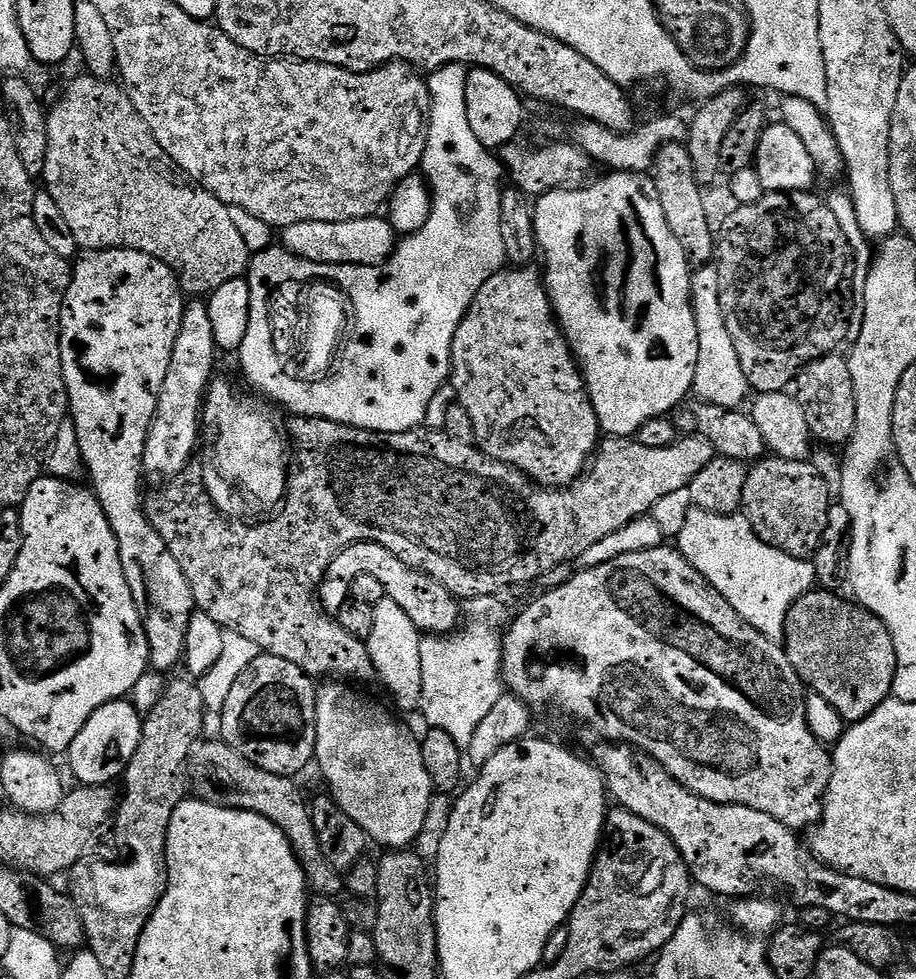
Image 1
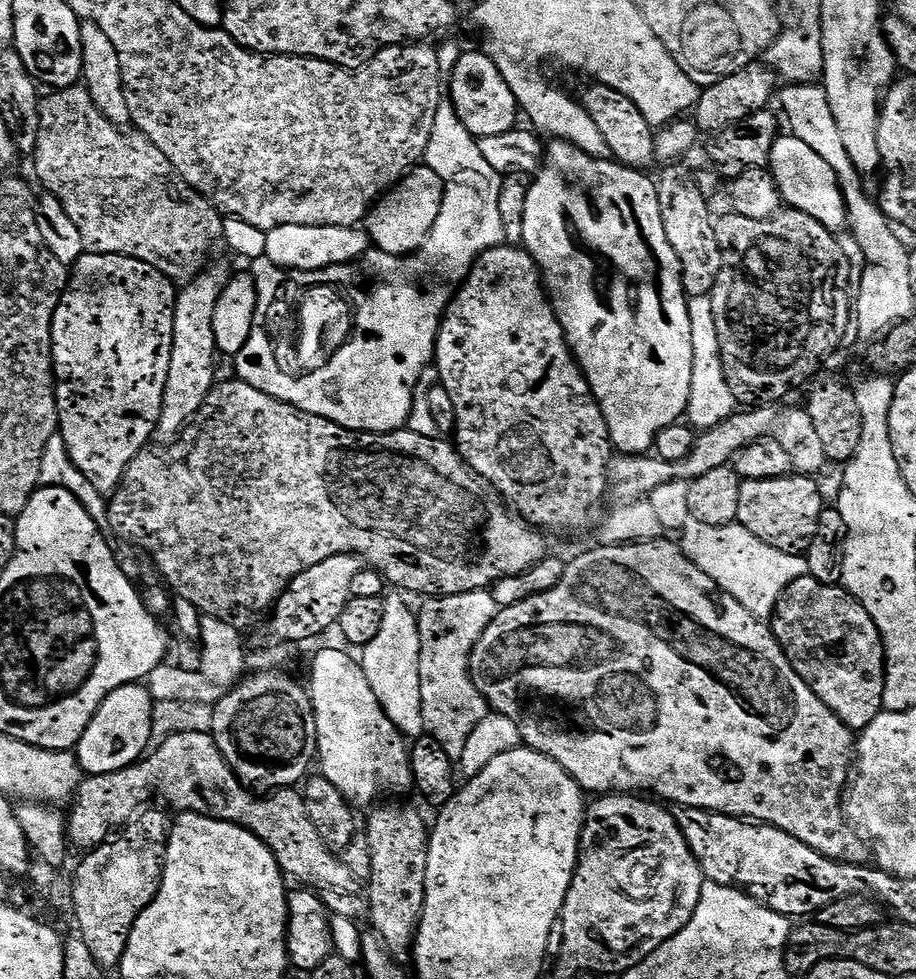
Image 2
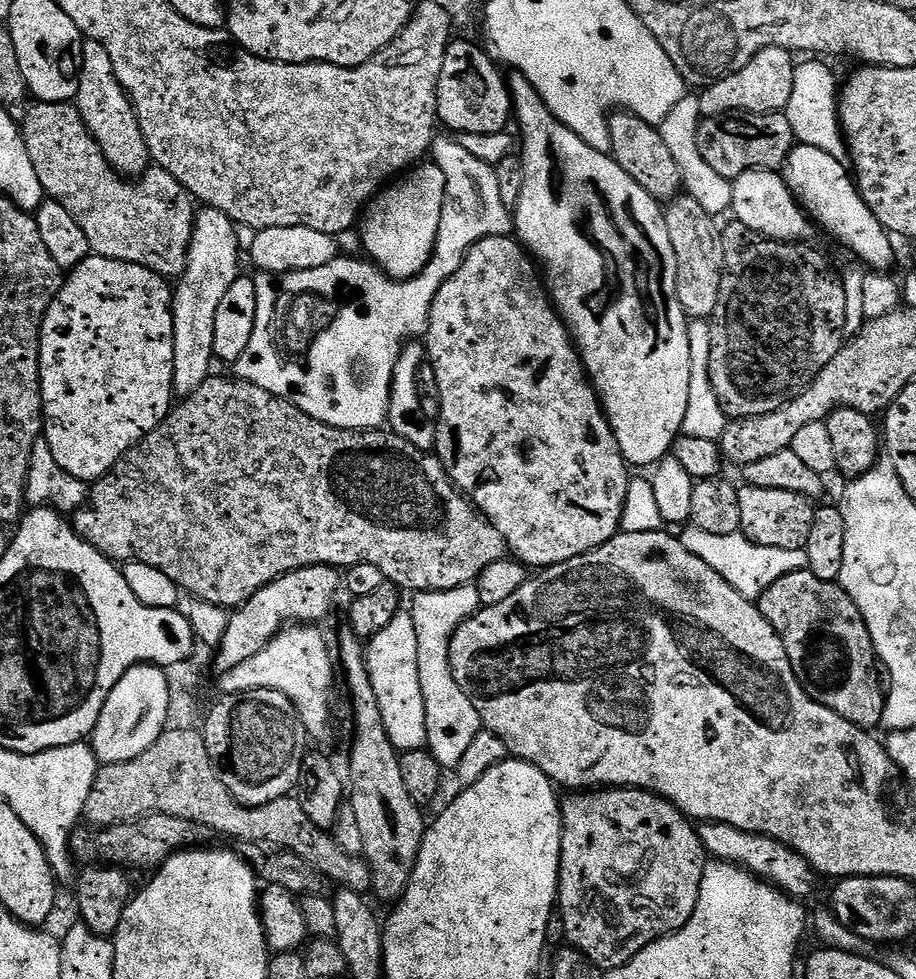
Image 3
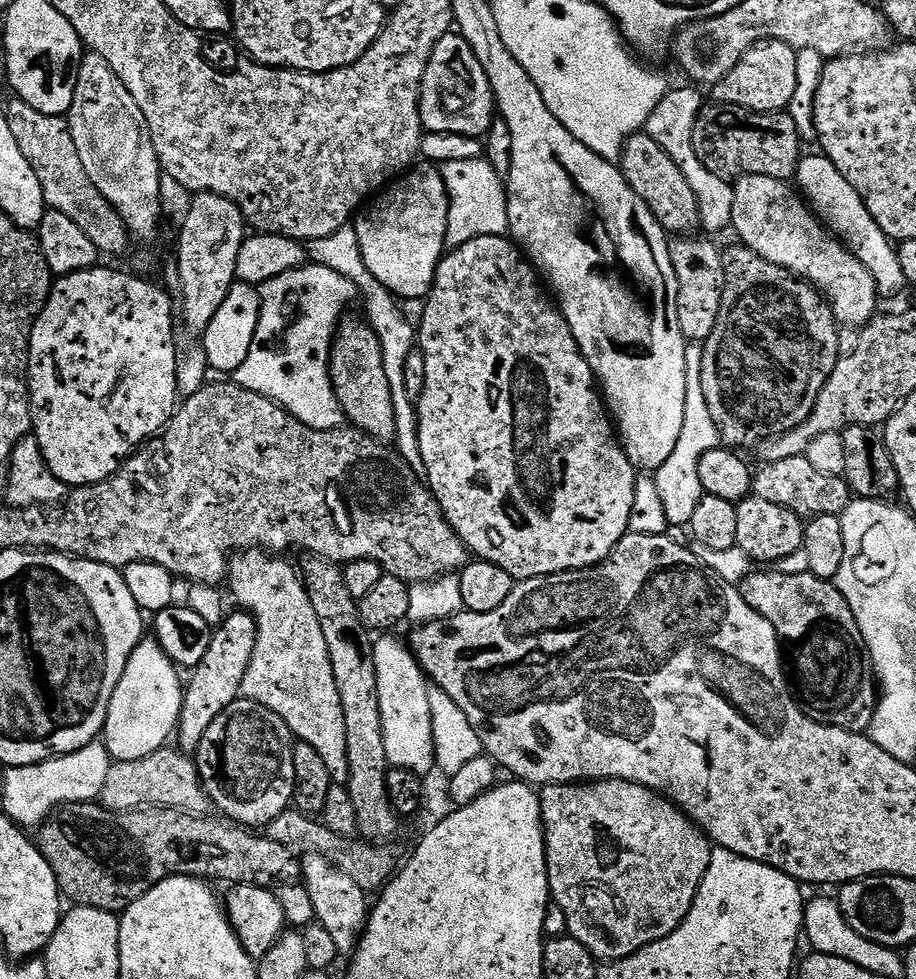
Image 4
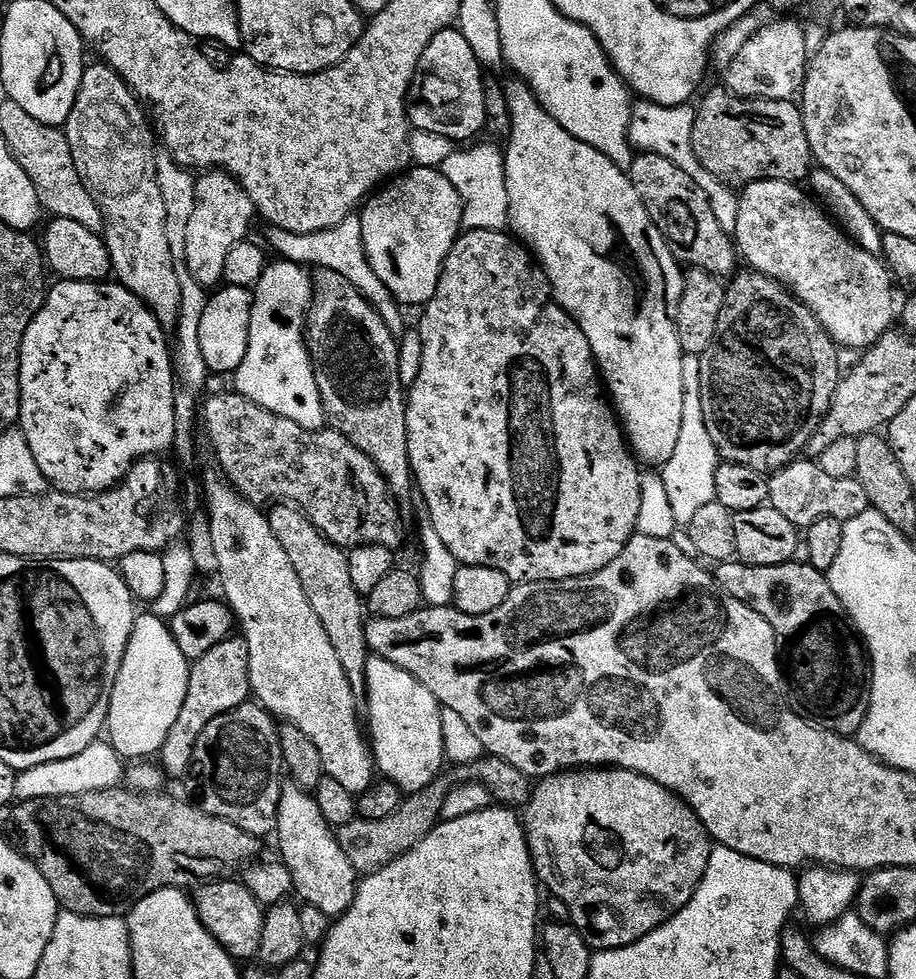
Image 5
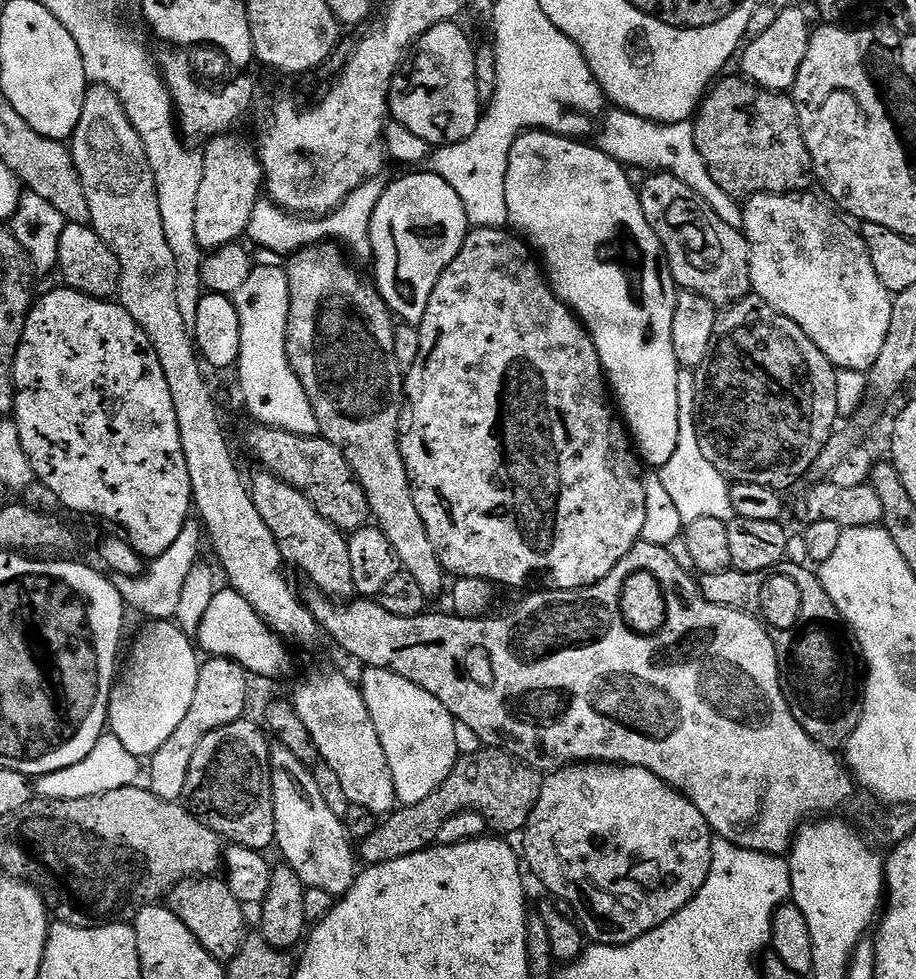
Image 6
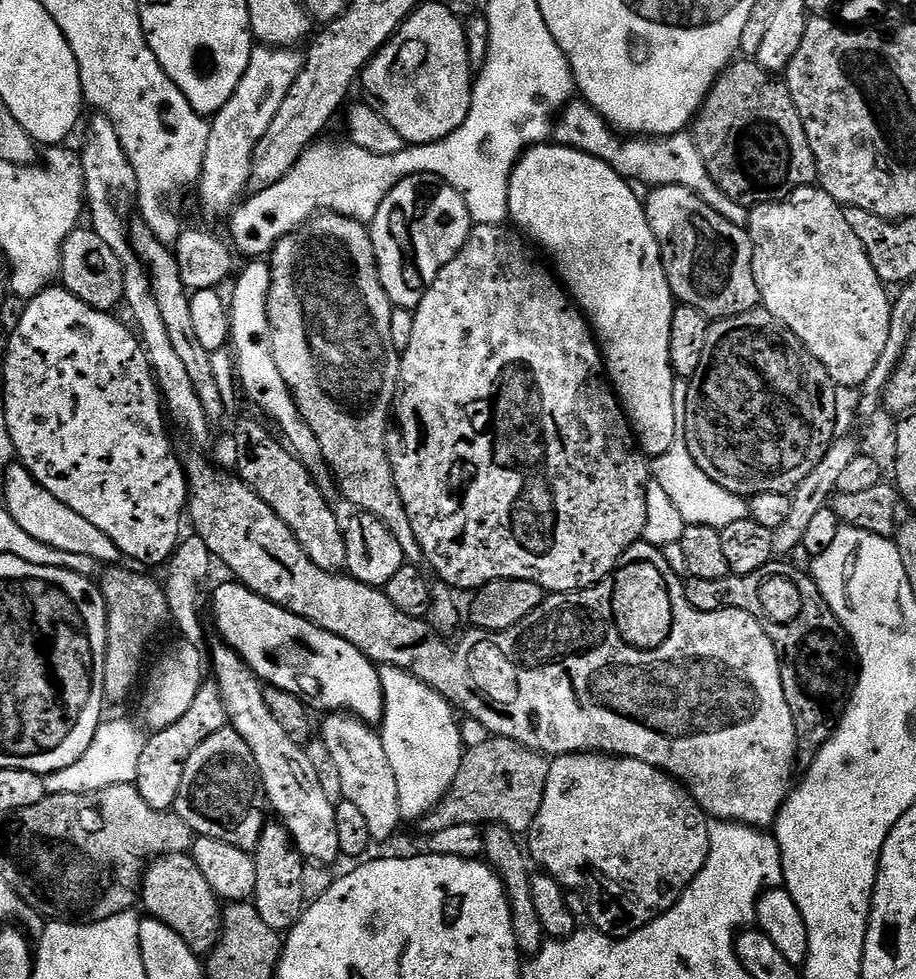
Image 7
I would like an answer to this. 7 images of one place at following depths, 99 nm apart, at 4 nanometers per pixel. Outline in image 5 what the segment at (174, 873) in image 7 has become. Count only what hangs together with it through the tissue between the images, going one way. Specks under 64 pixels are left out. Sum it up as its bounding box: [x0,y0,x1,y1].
[194,878,266,961]

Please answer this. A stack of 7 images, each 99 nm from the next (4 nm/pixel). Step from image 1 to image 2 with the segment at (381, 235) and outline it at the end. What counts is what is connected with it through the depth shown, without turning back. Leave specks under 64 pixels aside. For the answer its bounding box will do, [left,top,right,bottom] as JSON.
[266,226,370,274]

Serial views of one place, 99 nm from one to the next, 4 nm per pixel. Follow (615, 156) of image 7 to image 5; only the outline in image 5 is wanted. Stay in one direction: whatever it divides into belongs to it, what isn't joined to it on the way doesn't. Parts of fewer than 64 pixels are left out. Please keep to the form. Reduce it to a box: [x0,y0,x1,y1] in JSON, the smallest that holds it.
[628,99,740,230]

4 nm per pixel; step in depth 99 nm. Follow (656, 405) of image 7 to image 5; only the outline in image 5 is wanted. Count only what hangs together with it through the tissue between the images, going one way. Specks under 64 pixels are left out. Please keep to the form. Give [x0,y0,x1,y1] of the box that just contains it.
[504,78,686,466]

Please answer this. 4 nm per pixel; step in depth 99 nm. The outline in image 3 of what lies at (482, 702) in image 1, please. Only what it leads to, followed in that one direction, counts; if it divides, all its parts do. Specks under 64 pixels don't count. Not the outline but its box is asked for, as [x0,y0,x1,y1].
[410,585,482,770]

